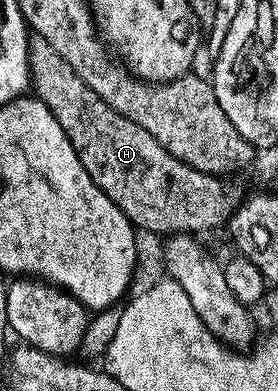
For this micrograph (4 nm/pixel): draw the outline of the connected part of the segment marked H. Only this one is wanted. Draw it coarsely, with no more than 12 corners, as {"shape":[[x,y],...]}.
{"shape":[[49,40],[34,97],[140,231],[199,236],[235,213],[216,175],[109,108]]}

